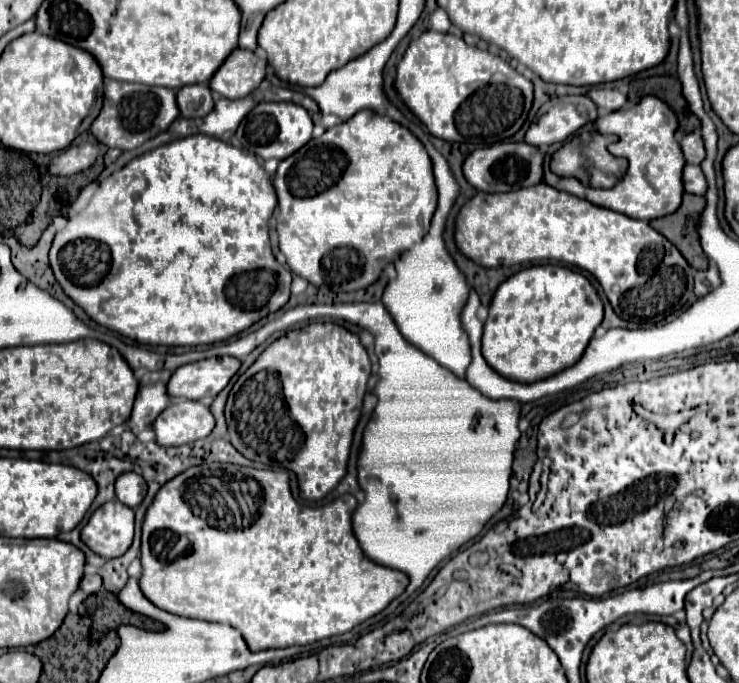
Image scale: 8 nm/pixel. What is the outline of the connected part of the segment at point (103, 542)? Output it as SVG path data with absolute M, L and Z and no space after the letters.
M120 501L100 505L80 531L80 539L102 559L126 553L134 537L134 511Z

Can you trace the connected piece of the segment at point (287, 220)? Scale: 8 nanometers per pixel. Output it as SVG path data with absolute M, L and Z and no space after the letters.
M368 109L326 129L322 137L310 139L302 149L280 161L272 183L280 205L276 217L278 247L290 271L316 287L328 285L336 293L372 285L398 253L416 245L428 233L438 197L424 145L406 127Z

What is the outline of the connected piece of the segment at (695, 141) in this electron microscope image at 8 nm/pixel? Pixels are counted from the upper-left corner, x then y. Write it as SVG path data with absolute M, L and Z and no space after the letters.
M688 133L688 135L684 135L682 141L680 141L680 147L682 147L682 153L684 153L686 163L698 165L698 163L706 157L704 143L702 143L702 137L700 137L698 133Z

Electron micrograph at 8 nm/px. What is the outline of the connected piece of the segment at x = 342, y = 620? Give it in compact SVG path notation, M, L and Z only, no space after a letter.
M190 467L156 493L144 517L140 545L140 589L154 605L174 615L236 627L252 651L262 651L268 647L306 645L324 637L348 633L352 627L386 609L388 603L406 589L408 577L402 571L376 565L364 557L350 527L352 511L358 505L354 495L348 493L326 505L305 507L296 503L290 493L288 471L246 469L246 475L260 483L264 501L260 505L260 515L244 517L242 521L230 517L208 523L208 517L194 513L188 497L196 495L192 483L202 477L202 467Z

